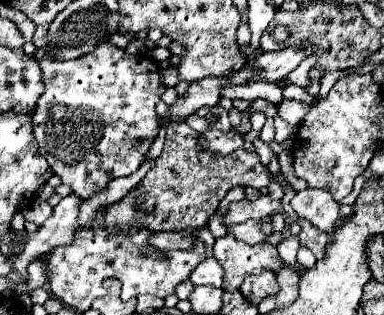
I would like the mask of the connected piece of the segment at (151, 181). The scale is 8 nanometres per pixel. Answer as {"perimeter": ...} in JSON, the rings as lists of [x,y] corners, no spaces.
{"perimeter":[[[185,122],[171,124],[167,128],[165,146],[161,156],[155,160],[153,168],[145,174],[145,178],[139,182],[139,186],[133,190],[133,196],[141,200],[139,206],[145,206],[147,214],[153,214],[157,218],[143,218],[143,226],[149,230],[181,230],[185,226],[201,228],[209,222],[209,218],[217,212],[219,202],[225,198],[225,194],[233,186],[251,186],[255,190],[261,190],[263,186],[269,186],[269,182],[279,182],[281,186],[289,186],[287,178],[283,174],[273,176],[267,166],[261,164],[257,152],[249,150],[235,150],[233,154],[225,158],[213,158],[213,164],[201,166],[197,158],[197,142],[201,134],[189,128]]]}

